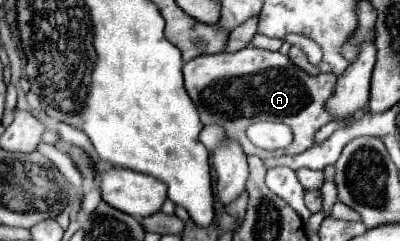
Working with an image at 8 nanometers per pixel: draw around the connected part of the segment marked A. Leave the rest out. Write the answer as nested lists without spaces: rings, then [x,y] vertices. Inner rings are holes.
[[[244,48],[234,54],[204,54],[184,64],[184,82],[188,96],[200,112],[202,124],[218,124],[230,138],[240,142],[246,154],[256,154],[262,160],[282,154],[300,154],[314,146],[314,132],[328,124],[332,116],[324,110],[324,102],[330,98],[336,86],[334,74],[310,76],[302,68],[294,66],[288,56],[280,52]],[[258,120],[282,122],[292,128],[294,140],[288,150],[262,150],[246,138],[246,128]]]

